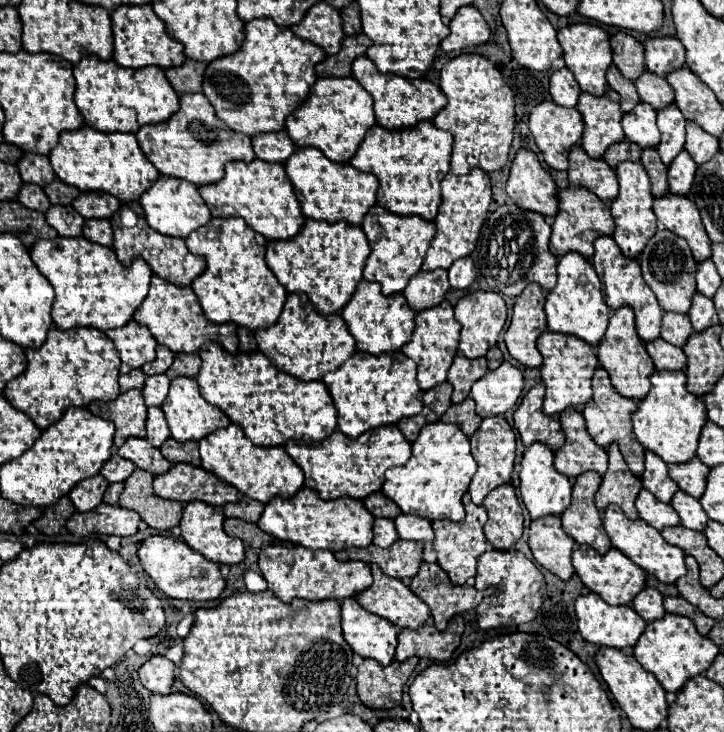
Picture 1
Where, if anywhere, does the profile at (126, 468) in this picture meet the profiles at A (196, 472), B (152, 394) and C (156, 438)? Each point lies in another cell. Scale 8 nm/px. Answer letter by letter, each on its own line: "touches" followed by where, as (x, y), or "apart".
A: apart
B: apart
C: apart

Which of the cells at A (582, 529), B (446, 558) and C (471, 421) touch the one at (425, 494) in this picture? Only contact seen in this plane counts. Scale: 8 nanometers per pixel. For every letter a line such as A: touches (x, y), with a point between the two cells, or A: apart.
A: apart
B: touches (455, 520)
C: touches (456, 426)

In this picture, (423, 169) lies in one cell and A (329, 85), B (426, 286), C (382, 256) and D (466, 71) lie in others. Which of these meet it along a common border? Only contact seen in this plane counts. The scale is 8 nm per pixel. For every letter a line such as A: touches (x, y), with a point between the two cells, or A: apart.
A: touches (361, 142)
B: apart
C: touches (405, 215)
D: touches (453, 140)

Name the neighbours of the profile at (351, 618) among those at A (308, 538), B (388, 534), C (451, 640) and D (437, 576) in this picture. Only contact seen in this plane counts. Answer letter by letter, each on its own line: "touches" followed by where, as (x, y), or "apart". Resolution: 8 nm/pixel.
A: apart
B: apart
C: touches (397, 644)
D: apart

